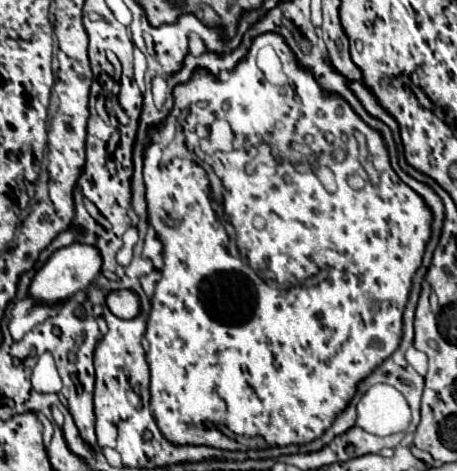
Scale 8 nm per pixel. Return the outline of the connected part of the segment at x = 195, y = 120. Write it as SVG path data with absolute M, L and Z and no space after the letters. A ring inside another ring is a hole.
M263 34L259 38L255 38L251 52L249 52L244 60L239 62L233 72L229 72L227 80L215 80L209 72L197 70L195 76L191 78L191 82L181 84L173 90L174 106L171 114L187 114L184 127L186 138L186 148L197 154L200 158L208 162L223 180L223 208L227 214L227 220L235 226L237 230L237 246L241 256L247 260L241 262L239 258L231 256L227 246L229 246L229 238L225 234L225 228L221 226L217 212L215 212L215 202L209 196L209 178L205 174L205 170L195 164L191 158L173 158L169 164L161 164L161 156L165 146L173 140L175 136L175 118L169 116L169 120L159 126L157 130L151 132L151 144L147 148L147 158L145 158L145 186L147 186L147 206L149 206L149 222L155 226L159 238L163 240L163 268L161 268L161 280L157 282L155 294L151 298L151 314L147 320L147 332L145 338L149 342L149 352L147 352L147 362L149 362L149 370L151 370L151 408L155 414L155 420L159 424L159 430L163 432L163 436L173 442L173 444L207 444L207 446L215 446L215 448L223 448L223 450L249 450L255 448L255 438L253 436L261 436L265 446L287 446L287 444L305 444L309 440L315 440L317 436L321 436L321 432L325 432L325 428L329 428L329 424L333 424L335 416L347 408L351 396L355 394L355 386L359 380L363 380L365 376L371 374L371 370L375 366L379 366L383 362L383 358L387 358L389 354L395 352L395 348L399 346L401 340L401 316L407 304L407 296L411 290L411 278L415 274L415 270L421 266L421 258L423 258L423 250L425 244L431 236L431 212L425 206L425 202L421 200L421 196L417 196L407 184L403 184L397 174L391 170L389 164L389 156L385 152L385 144L381 144L381 134L375 132L373 128L369 128L363 120L354 112L354 110L345 104L345 100L337 100L337 96L325 96L319 88L319 84L315 82L313 74L309 70L303 70L297 66L295 56L289 48L281 48L281 52L275 52L277 58L281 60L281 70L287 76L287 84L271 84L265 74L261 72L261 56L265 56L265 48L273 46L277 40L283 40L277 34ZM197 102L207 102L205 108L197 106ZM213 120L227 120L231 124L231 130L235 134L235 142L233 142L233 150L231 152L218 151L214 155L205 155L200 149L200 139L207 136L210 123ZM190 124L195 126L194 132L190 132ZM361 132L365 134L367 140L367 150L369 150L369 160L373 162L375 170L379 172L379 184L373 186L369 182L369 178L365 176L365 188L361 190L353 190L347 180L343 170L343 164L337 164L331 156L323 158L319 152L325 152L327 146L333 146L333 140L339 140L341 134L347 134L351 140L355 138L353 134ZM261 144L269 144L271 146L271 154L277 160L275 166L267 166L267 164L255 164L255 154L257 148ZM295 162L303 162L309 164L311 170L309 172L299 172L295 168ZM325 164L329 166L335 176L337 176L337 192L329 194L323 184L319 182L315 170ZM167 220L177 220L177 226L169 226Z

